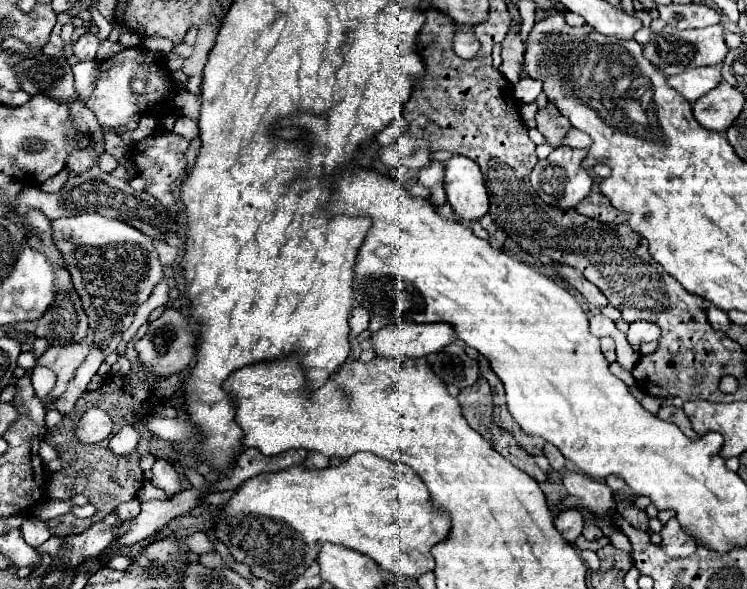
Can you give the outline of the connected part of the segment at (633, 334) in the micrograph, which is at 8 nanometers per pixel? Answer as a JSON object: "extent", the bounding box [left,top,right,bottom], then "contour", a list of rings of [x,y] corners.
{"extent":[626,322,660,346],"contour":[[[632,322],[628,332],[626,332],[626,338],[630,344],[634,346],[640,346],[644,342],[654,342],[660,338],[660,332],[656,328],[656,324],[652,322]]]}

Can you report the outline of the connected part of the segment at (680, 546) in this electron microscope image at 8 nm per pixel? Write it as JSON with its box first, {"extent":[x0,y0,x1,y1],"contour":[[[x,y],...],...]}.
{"extent":[660,518,696,558],"contour":[[[670,518],[660,531],[662,536],[662,542],[660,542],[660,548],[670,556],[670,558],[686,558],[686,556],[692,556],[696,546],[694,546],[694,540],[680,528],[680,524]]]}

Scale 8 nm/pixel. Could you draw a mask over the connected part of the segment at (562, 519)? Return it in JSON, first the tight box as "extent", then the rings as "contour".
{"extent":[554,508,584,544],"contour":[[[576,508],[562,510],[556,516],[554,524],[560,530],[560,534],[564,536],[564,540],[568,544],[572,544],[582,534],[582,530],[584,530],[584,514],[582,514],[582,510],[576,510]]]}

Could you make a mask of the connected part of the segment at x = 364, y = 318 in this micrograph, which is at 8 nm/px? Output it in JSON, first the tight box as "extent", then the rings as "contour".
{"extent":[348,308,370,334],"contour":[[[354,308],[348,318],[350,330],[354,334],[362,334],[364,330],[368,330],[368,320],[370,320],[370,312],[366,308]]]}

